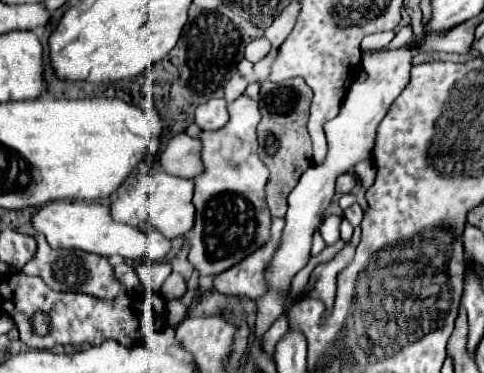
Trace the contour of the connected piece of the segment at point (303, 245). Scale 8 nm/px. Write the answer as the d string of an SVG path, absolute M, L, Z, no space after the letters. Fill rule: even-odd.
M402 46L398 50L378 52L362 58L362 68L368 74L364 84L352 84L342 106L340 114L332 118L324 132L328 138L328 154L322 164L310 166L296 188L288 196L288 214L286 214L286 228L282 242L274 254L274 260L266 272L266 280L270 288L290 288L292 276L302 270L310 260L310 248L312 248L312 234L318 228L324 210L330 206L334 196L334 182L340 174L352 170L358 162L372 158L374 148L374 134L378 130L378 124L386 116L390 104L398 98L398 94L404 90L404 86L410 80L410 60L416 54L410 46Z

